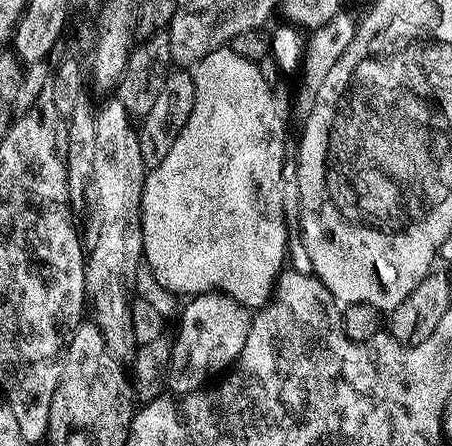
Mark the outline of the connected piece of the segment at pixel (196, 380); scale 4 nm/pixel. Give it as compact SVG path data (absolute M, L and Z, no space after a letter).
M199 293L187 301L190 302L181 306L177 318L178 334L172 338L165 377L165 388L177 395L197 393L213 373L221 374L227 368L226 357L233 358L236 351L246 346L252 320L251 310L225 297L223 293Z

